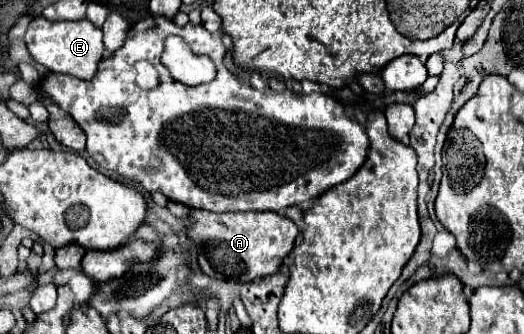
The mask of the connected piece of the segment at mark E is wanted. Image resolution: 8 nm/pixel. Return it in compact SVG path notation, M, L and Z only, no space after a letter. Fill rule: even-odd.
M35 17L29 23L25 43L35 63L47 67L53 73L65 73L83 81L93 79L93 75L97 73L97 65L103 57L103 49L105 49L101 29L95 27L89 19L47 21L43 17Z

